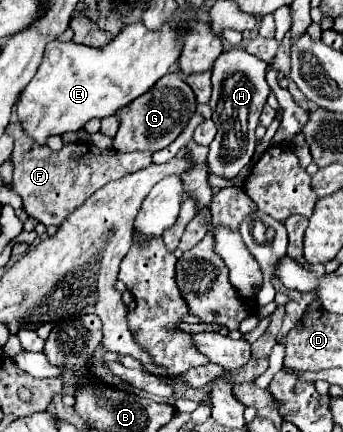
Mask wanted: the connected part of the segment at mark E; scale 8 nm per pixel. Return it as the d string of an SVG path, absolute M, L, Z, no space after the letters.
M142 22L126 26L104 48L60 40L50 42L36 76L22 90L16 106L22 130L42 146L54 134L62 136L64 132L82 130L92 118L102 120L114 116L176 68L178 50L178 30L166 26L158 32L150 32Z

